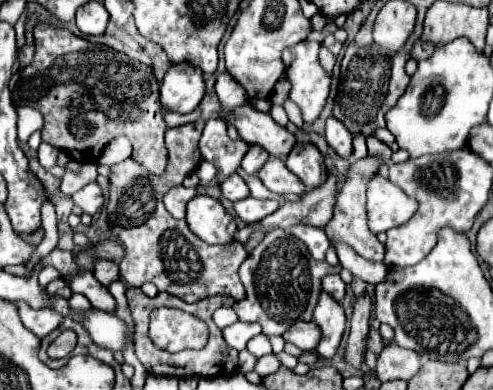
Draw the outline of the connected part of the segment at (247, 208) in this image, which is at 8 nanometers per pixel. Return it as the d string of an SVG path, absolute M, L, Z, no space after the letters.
M247 196L235 202L233 208L235 208L237 218L241 218L245 224L255 224L263 220L265 216L269 216L271 212L275 212L279 208L279 202L277 200L257 200L253 196Z

